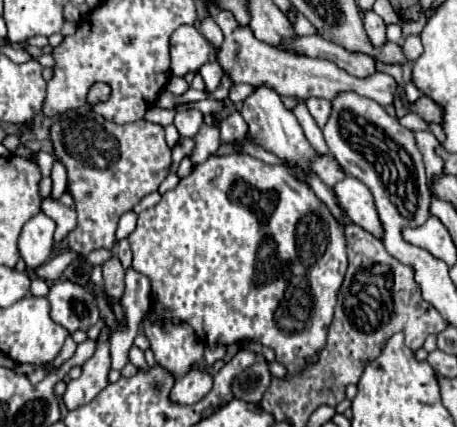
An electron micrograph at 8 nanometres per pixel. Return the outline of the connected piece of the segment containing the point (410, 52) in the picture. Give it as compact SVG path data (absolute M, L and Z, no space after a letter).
M409 35L409 37L405 39L405 43L403 43L403 53L405 53L405 57L407 57L411 63L413 63L415 59L419 59L419 55L423 53L423 45L421 45L419 37Z

